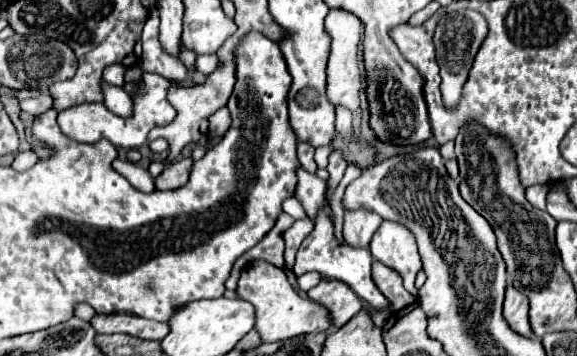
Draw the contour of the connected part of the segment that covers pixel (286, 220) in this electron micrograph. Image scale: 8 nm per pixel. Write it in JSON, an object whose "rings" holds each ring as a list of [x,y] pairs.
{"rings":[[[288,214],[278,216],[274,228],[254,248],[250,248],[246,254],[242,254],[236,260],[236,264],[232,268],[232,274],[230,274],[228,282],[226,282],[228,290],[236,290],[236,282],[240,278],[242,268],[252,260],[266,260],[266,262],[270,262],[270,264],[274,264],[278,268],[284,268],[284,238],[282,238],[282,234],[292,226],[292,222],[294,222],[294,218],[288,216]]]}

